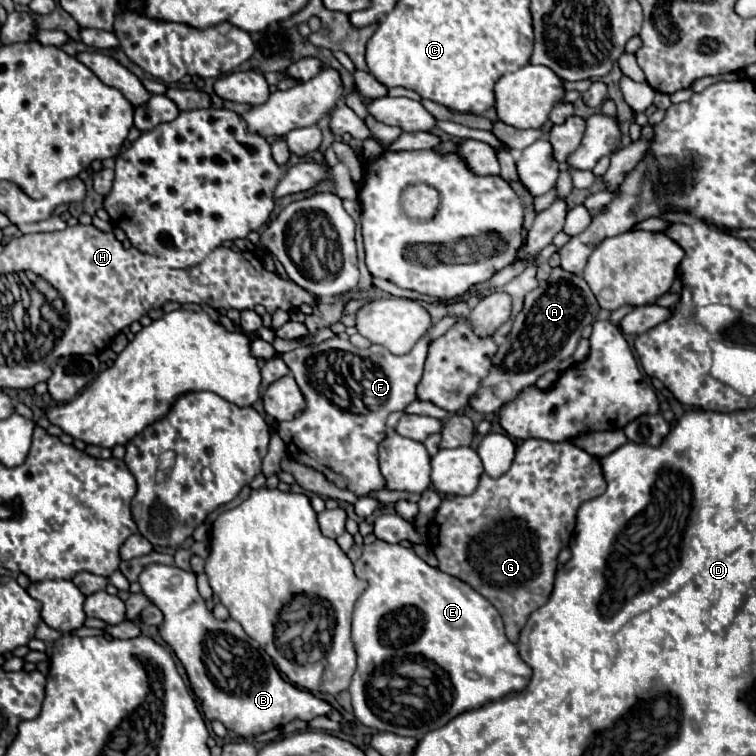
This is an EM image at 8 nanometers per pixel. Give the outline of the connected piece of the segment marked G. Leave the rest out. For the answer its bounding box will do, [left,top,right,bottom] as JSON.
[427,440,605,644]

